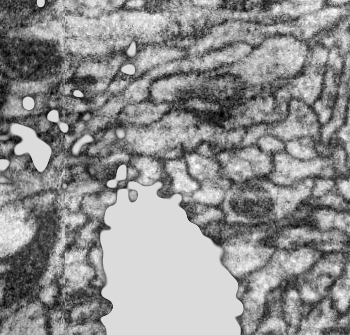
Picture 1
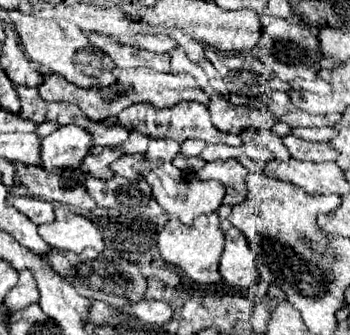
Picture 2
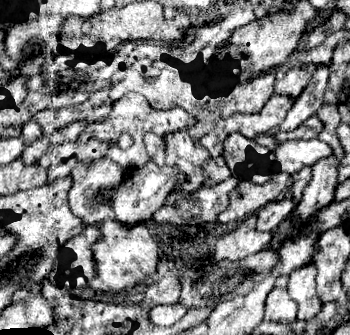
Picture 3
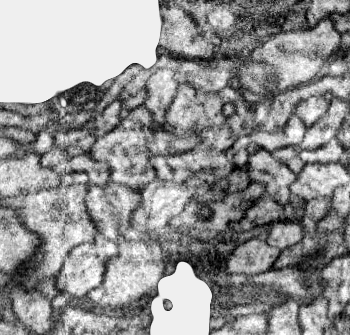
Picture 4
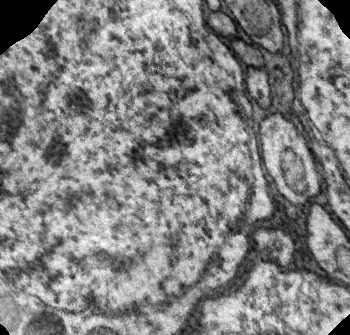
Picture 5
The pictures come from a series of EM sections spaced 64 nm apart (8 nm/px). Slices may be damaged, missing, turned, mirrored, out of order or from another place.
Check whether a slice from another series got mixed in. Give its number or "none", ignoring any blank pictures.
5

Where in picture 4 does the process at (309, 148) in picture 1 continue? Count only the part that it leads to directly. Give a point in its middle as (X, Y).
(332, 152)

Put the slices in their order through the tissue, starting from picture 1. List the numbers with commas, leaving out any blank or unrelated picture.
1, 2, 3, 4

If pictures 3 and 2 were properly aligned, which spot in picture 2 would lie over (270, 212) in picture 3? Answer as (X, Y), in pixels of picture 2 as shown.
(38, 206)

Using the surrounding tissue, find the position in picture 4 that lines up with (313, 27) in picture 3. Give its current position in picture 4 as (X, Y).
(330, 54)

